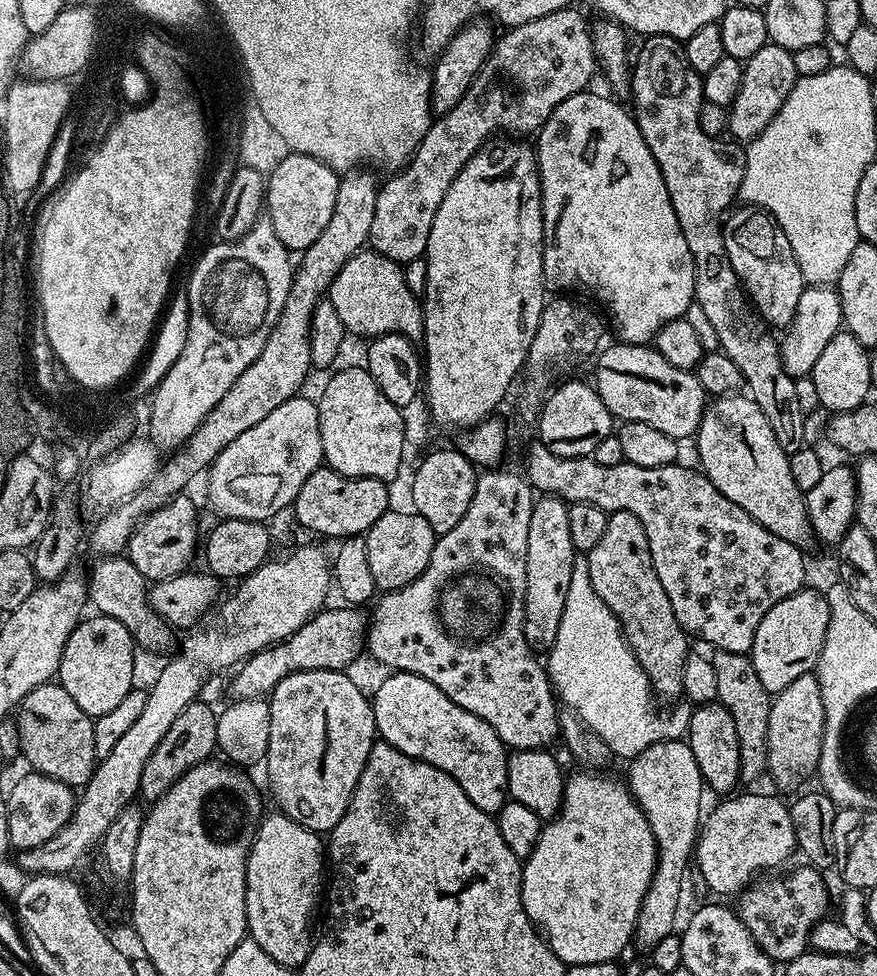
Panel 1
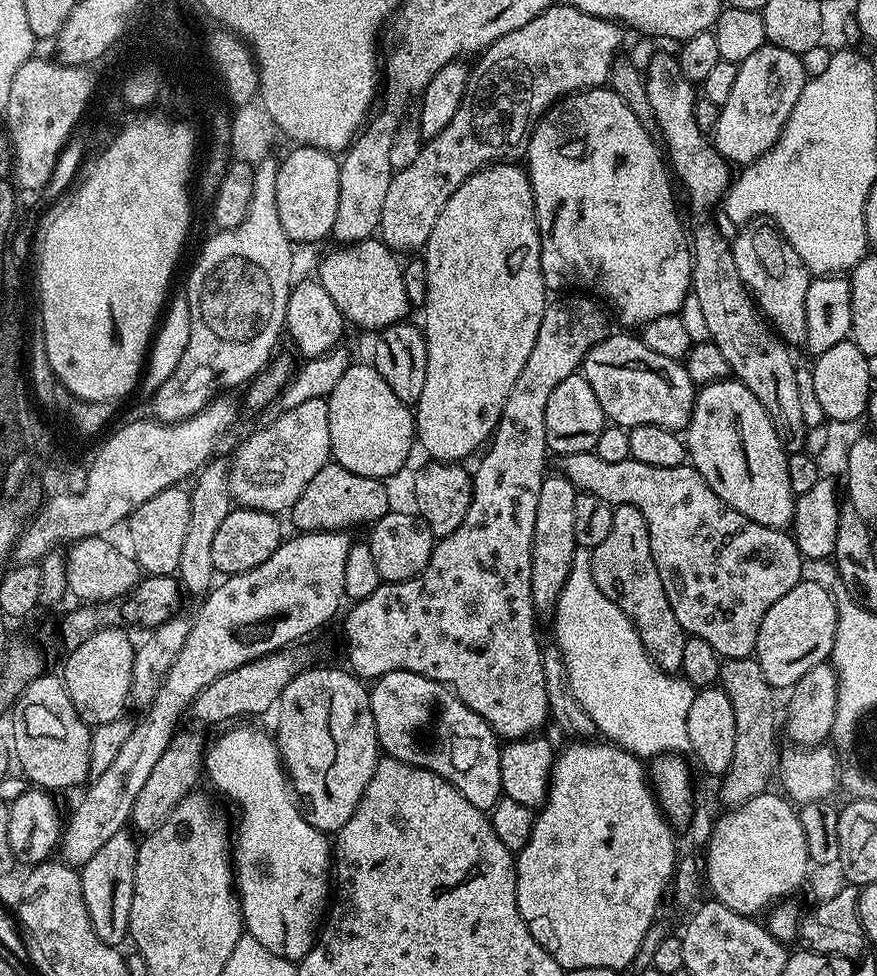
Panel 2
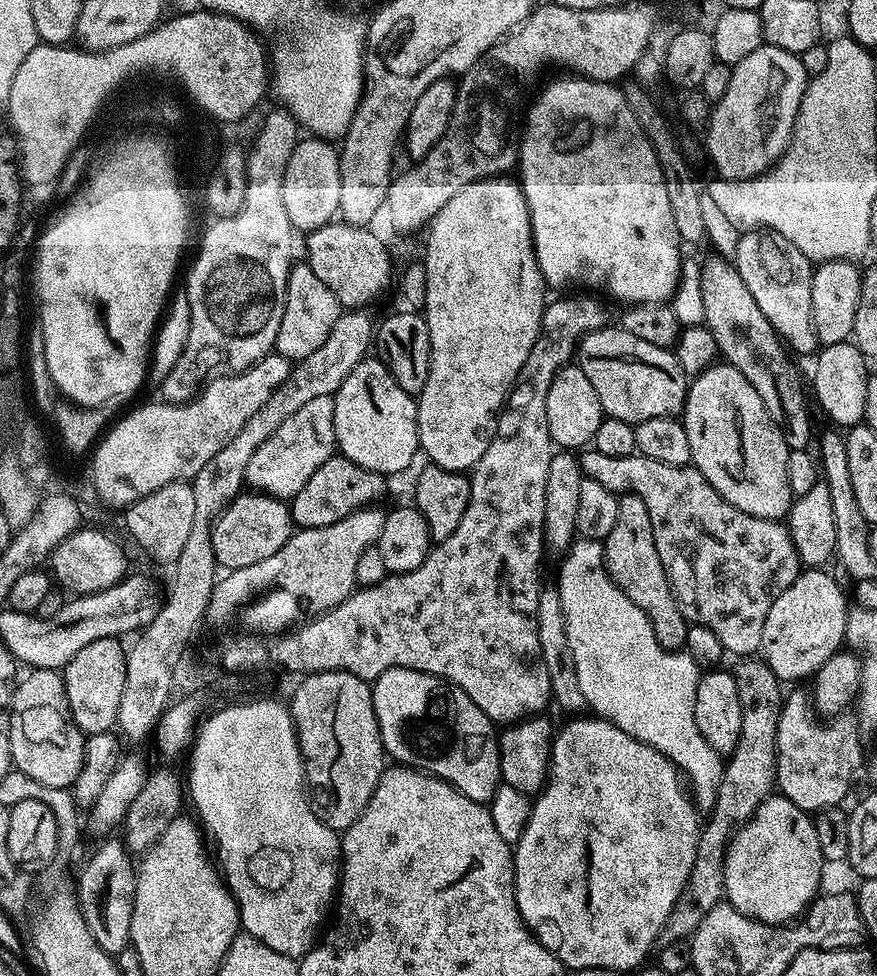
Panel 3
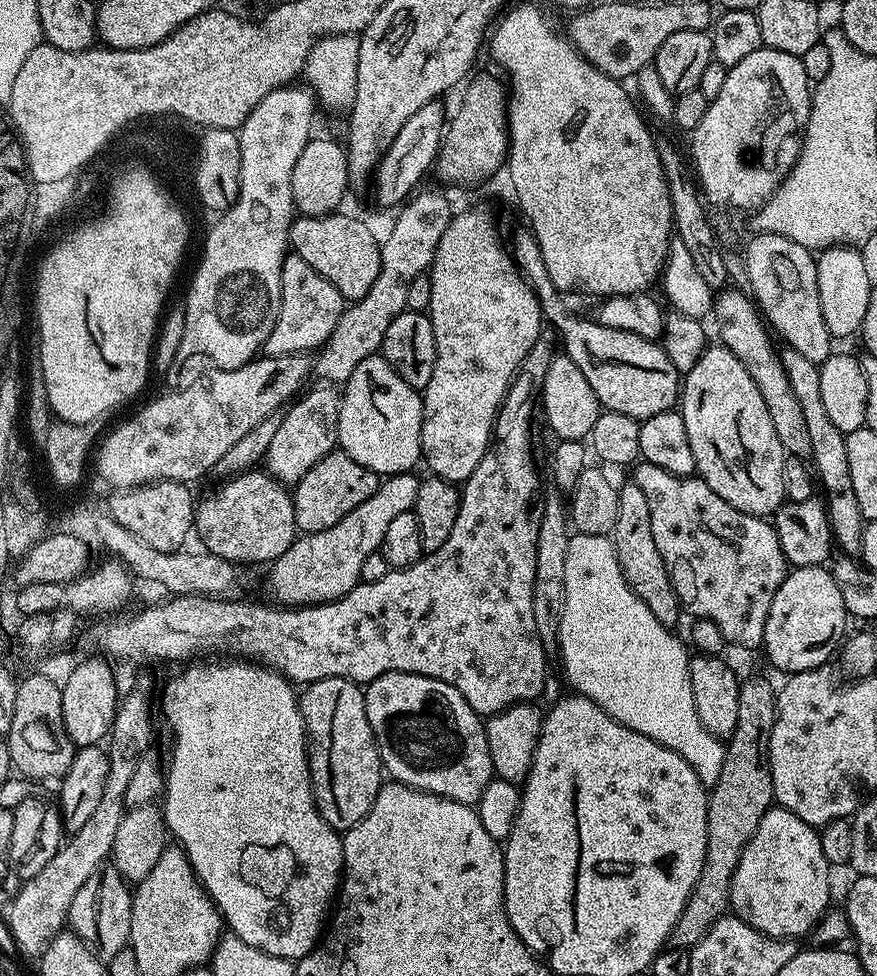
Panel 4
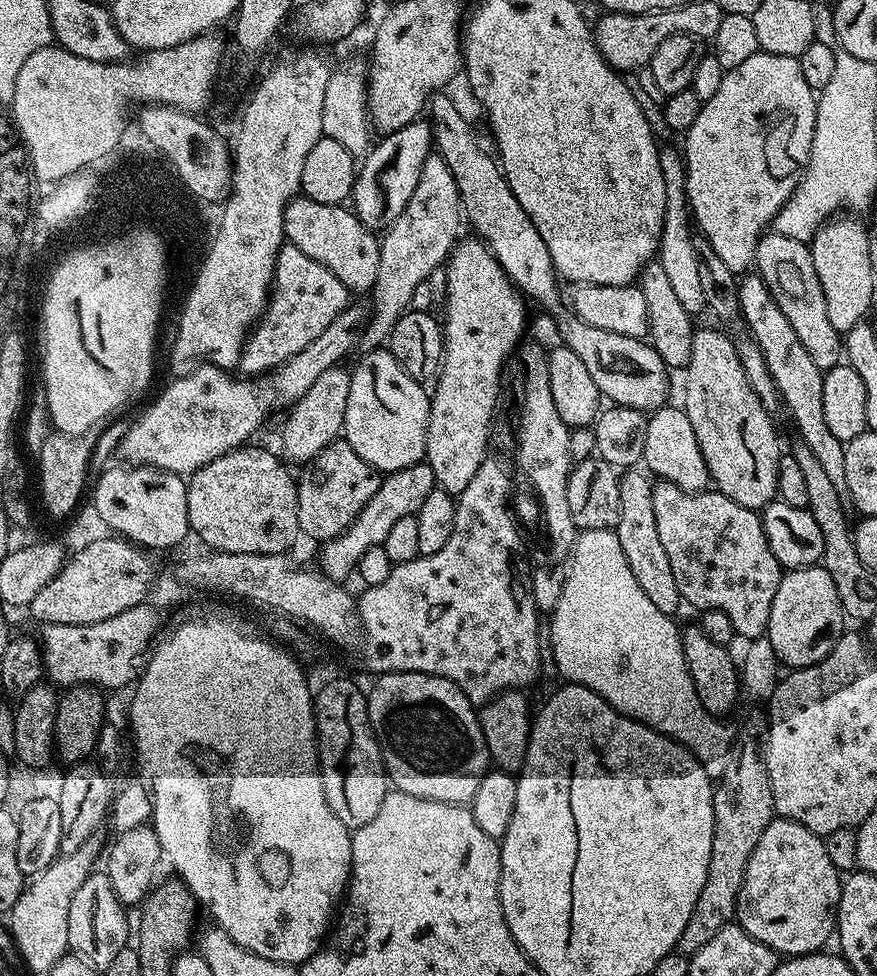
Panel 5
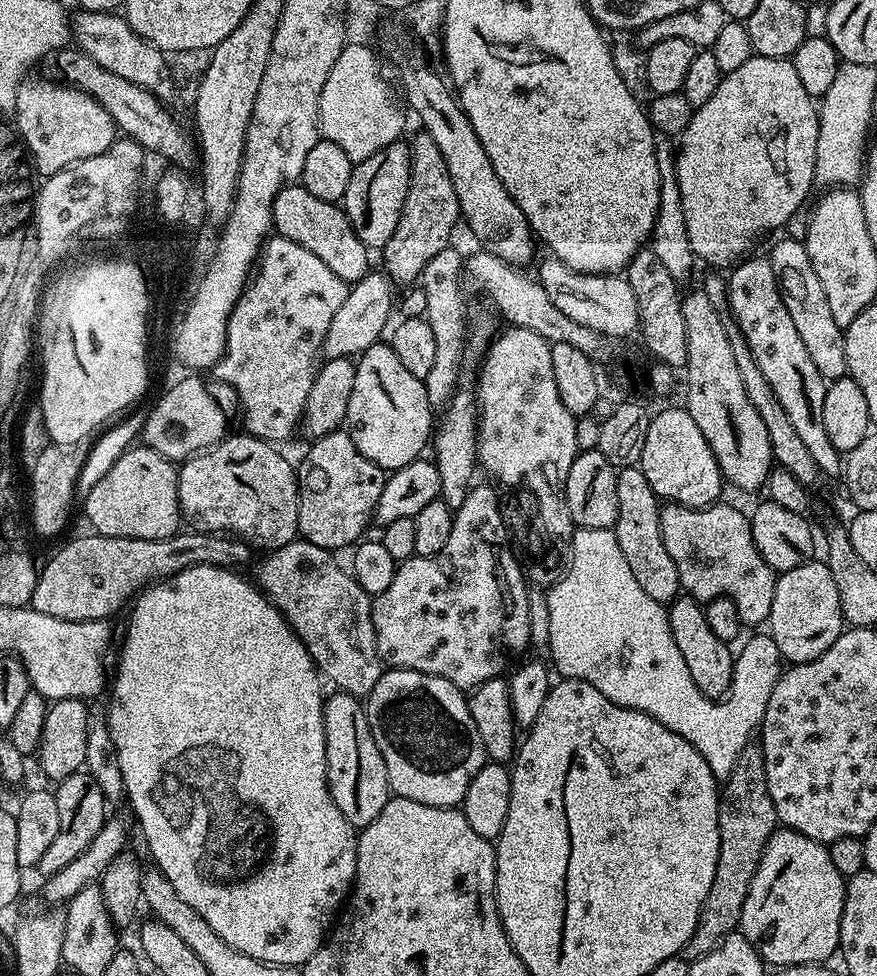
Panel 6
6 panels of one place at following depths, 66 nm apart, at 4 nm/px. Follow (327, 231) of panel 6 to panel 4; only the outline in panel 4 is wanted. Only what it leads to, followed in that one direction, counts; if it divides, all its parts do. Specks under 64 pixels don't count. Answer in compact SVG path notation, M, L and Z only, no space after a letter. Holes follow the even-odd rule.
M329 214L326 216L297 215L288 231L288 242L295 255L306 258L326 282L343 294L345 301L360 300L374 286L380 269L381 241L360 220L352 216Z

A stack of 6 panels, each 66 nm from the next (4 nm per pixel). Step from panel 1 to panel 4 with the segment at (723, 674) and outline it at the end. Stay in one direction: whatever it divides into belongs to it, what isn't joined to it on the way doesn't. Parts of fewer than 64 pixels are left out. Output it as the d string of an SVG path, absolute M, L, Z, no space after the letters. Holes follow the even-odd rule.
M752 676L741 679L740 693L738 694L738 726L734 726L734 734L726 744L724 761L722 762L722 778L716 784L711 785L708 798L708 829L706 830L706 858L702 866L702 874L674 926L674 930L668 936L667 947L691 949L718 922L720 916L729 911L730 886L734 878L734 870L738 866L738 858L742 858L742 850L754 838L754 830L758 830L758 822L773 807L772 775L770 774L770 762L768 761L768 747L770 746L770 730L774 730L774 718L776 717L777 689L772 688L768 680L760 676Z

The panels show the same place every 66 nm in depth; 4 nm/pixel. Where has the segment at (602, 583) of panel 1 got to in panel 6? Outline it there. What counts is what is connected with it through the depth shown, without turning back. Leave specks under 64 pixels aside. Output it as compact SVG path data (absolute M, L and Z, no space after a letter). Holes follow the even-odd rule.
M638 466L622 468L617 471L618 482L618 522L614 529L618 538L618 546L622 546L622 554L626 554L626 562L638 578L638 586L654 598L654 602L665 606L671 605L681 595L678 570L674 570L674 561L666 550L666 542L662 542L660 533L661 501L654 494L650 482L646 482L646 474Z

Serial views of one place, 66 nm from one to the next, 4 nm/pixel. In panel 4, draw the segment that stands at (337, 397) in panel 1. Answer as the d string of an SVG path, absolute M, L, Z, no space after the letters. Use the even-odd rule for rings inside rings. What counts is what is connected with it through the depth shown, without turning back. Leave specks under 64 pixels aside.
M383 355L367 356L343 385L336 438L339 447L354 462L362 462L381 478L411 473L422 460L420 439L424 398L386 362Z

